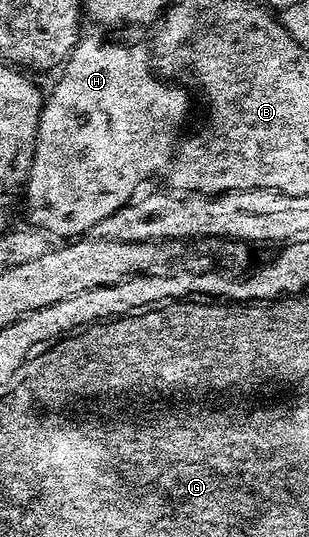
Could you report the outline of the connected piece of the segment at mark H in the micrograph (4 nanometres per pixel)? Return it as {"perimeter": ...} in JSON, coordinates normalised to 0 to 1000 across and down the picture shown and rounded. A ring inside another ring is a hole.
{"perimeter":[[[259,71],[223,102],[220,115],[207,119],[194,140],[197,149],[175,158],[172,171],[152,177],[133,201],[120,268],[107,279],[107,305],[94,317],[94,337],[81,345],[74,363],[84,372],[94,369],[97,412],[133,415],[136,425],[129,423],[129,428],[136,432],[155,434],[162,439],[168,439],[165,436],[201,438],[201,447],[223,449],[239,441],[262,441],[298,432],[304,419],[320,412],[333,412],[333,404],[359,404],[359,397],[372,397],[385,387],[401,385],[447,361],[447,358],[440,359],[443,346],[466,333],[489,331],[505,318],[531,320],[544,313],[560,294],[560,283],[579,264],[573,236],[595,233],[599,212],[612,207],[612,177],[595,169],[595,166],[602,168],[595,160],[537,158],[498,138],[489,130],[489,110],[472,89],[466,95],[456,88],[414,88],[405,80],[337,80],[327,73]]]}

